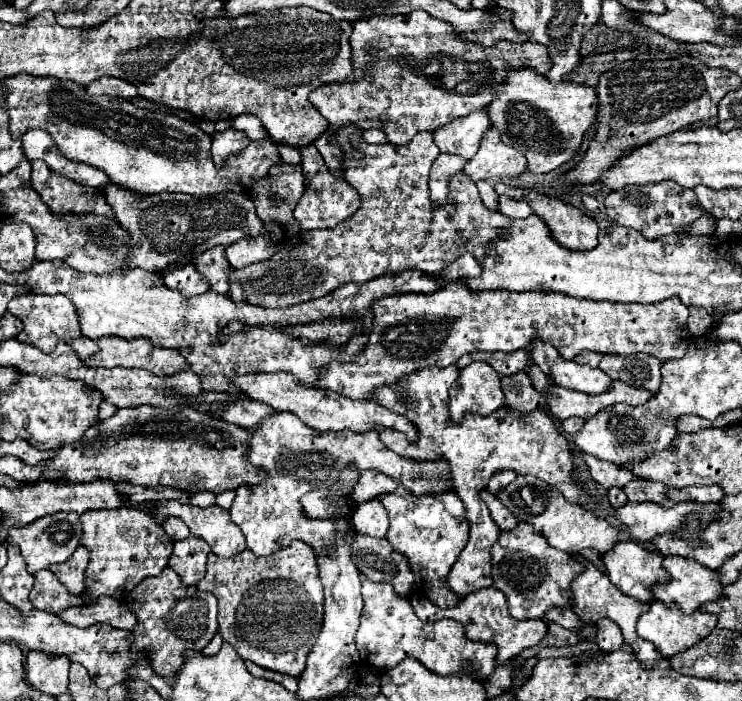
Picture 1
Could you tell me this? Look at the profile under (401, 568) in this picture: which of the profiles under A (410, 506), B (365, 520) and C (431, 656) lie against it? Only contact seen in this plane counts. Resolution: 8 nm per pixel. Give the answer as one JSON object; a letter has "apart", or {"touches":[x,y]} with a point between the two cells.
{"A":{"touches":[403,556]},"B":{"touches":[371,536]},"C":{"touches":[389,584]}}

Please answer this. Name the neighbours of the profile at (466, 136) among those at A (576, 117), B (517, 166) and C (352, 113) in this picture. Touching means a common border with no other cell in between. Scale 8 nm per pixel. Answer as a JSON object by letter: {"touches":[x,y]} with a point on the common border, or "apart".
{"A":{"touches":[488,116]},"B":{"touches":[479,144]},"C":{"touches":[457,118]}}

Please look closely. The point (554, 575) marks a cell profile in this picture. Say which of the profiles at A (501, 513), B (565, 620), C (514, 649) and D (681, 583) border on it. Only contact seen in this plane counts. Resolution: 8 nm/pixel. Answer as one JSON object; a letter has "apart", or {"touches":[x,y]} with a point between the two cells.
{"A":{"touches":[510,529]},"B":{"touches":[553,607]},"C":{"touches":[508,608]},"D":"apart"}

